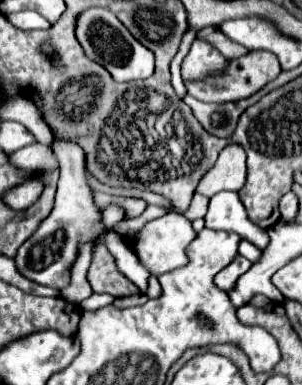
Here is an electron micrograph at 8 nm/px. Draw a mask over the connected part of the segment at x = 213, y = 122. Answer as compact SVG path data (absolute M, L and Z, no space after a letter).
M263 91L255 93L255 97L249 97L245 101L239 101L239 103L227 103L227 105L211 105L211 103L201 103L193 97L185 97L183 101L191 107L195 119L203 125L203 129L207 129L211 135L215 137L231 137L235 127L237 127L237 121L239 121L239 115L251 107L253 103L257 103L259 99L263 97Z

